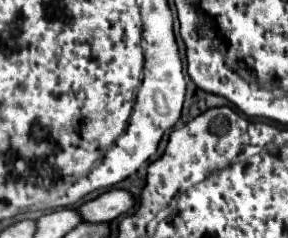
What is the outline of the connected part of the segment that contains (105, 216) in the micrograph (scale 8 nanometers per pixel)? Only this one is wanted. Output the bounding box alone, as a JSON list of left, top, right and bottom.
[79,190,135,222]

